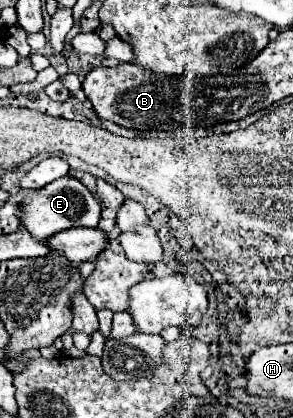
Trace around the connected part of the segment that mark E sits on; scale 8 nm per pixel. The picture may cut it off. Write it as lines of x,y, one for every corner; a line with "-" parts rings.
72,176
58,178
58,180
50,182
50,184
46,184
42,190
28,192
20,200
20,206
22,206
22,214
18,216
20,224
32,234
34,240
42,240
42,238
46,240
52,234
74,228
74,226
96,228
96,224
100,220
100,204
98,204
98,200
88,192
88,188
80,180
76,180

